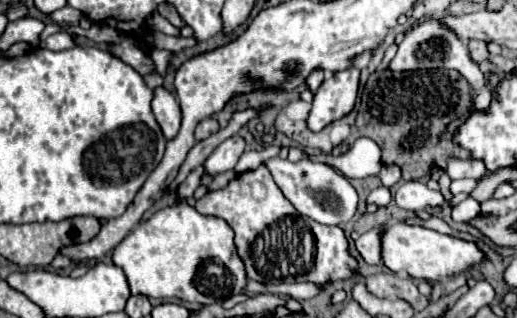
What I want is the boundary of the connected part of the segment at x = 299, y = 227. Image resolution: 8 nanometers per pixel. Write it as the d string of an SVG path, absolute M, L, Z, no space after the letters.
M262 164L256 170L248 170L238 174L226 188L208 192L196 202L196 210L204 216L216 216L230 224L236 238L236 248L240 258L246 264L246 272L250 280L258 280L262 284L278 284L278 282L314 282L324 284L326 280L344 280L352 276L352 270L356 268L356 260L348 254L348 240L344 232L338 226L324 226L312 220L306 220L304 216L298 216L294 206L284 198L280 188L276 186L270 170Z

